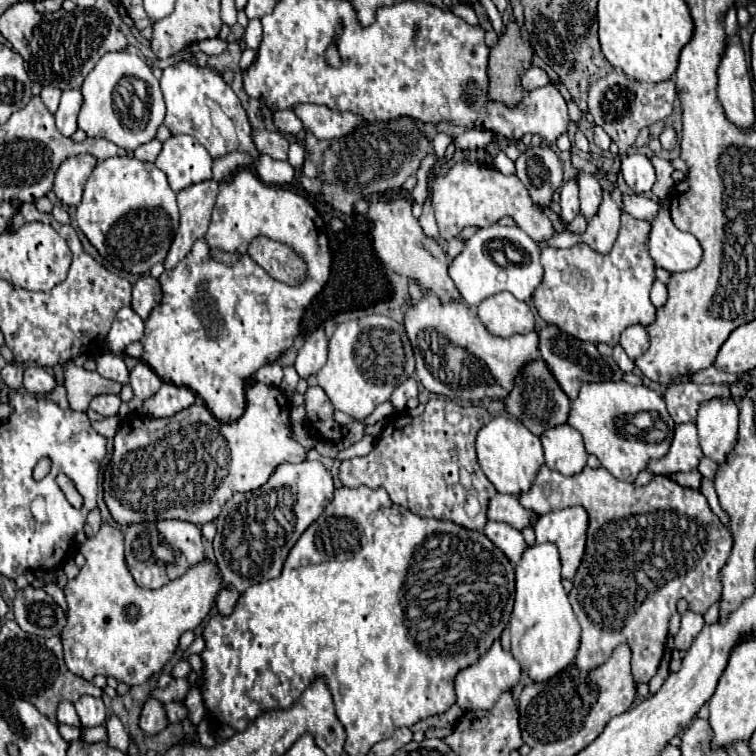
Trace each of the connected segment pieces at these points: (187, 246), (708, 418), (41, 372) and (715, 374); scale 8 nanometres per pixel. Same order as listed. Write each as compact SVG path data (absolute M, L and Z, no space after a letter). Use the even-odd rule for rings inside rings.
M213 179L195 183L177 193L177 203L181 209L181 225L167 253L167 259L163 261L165 269L173 269L179 261L183 261L191 251L193 243L207 233L217 193L219 185Z
M713 399L701 405L697 415L697 429L703 455L715 463L725 463L727 455L737 443L739 409L733 401Z
M29 365L29 367L25 369L23 389L25 389L27 393L33 393L33 395L47 395L53 387L55 387L55 379L53 379L53 375L51 375L45 367Z
M713 365L707 367L707 369L695 371L695 373L687 373L685 377L689 381L695 381L695 383L733 383L733 381L737 381L735 375L729 375L725 371L719 371Z

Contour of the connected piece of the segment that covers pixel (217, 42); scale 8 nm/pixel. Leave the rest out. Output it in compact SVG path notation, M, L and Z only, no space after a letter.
M219 38L198 41L192 44L193 52L204 52L207 55L218 55L227 48L227 41Z

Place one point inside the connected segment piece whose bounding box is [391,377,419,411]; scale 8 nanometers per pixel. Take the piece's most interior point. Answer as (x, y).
(407, 389)

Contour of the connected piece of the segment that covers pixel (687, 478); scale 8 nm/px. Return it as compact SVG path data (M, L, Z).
M693 471L693 473L675 473L675 475L669 475L675 483L679 483L679 485L683 485L683 487L691 487L691 489L695 489L697 487L697 481L701 479L701 475L699 475L699 471Z

